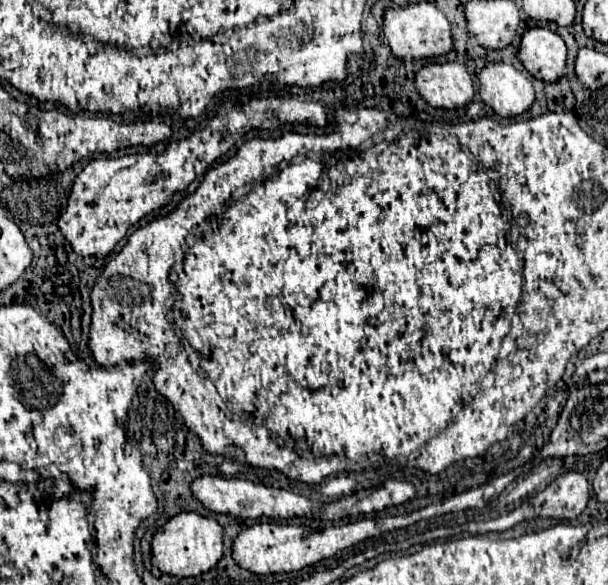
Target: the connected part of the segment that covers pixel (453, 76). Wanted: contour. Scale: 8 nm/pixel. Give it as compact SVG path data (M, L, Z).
M461 63L425 65L415 75L415 87L431 107L443 109L461 109L475 95L475 83Z

